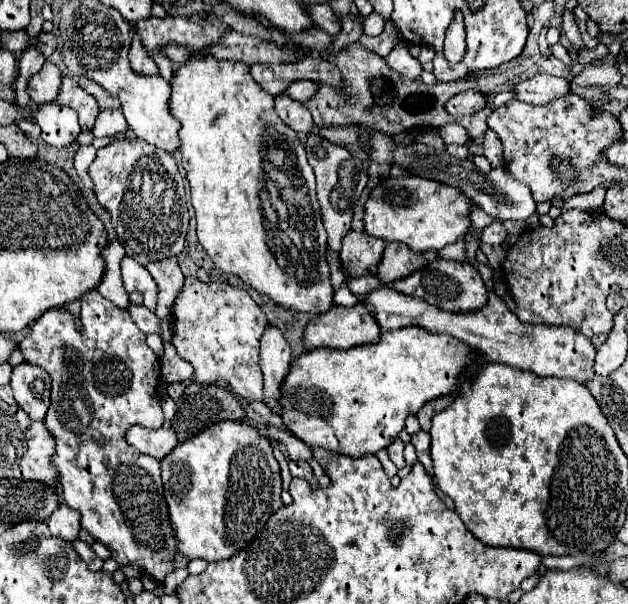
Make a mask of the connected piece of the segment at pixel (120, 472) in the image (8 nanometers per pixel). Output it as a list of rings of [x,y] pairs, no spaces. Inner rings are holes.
[[[96,289],[88,291],[80,303],[82,311],[78,319],[66,309],[50,309],[30,327],[28,337],[20,343],[26,363],[42,367],[52,377],[52,403],[44,423],[56,439],[52,463],[60,471],[62,497],[68,507],[80,511],[82,527],[94,541],[100,541],[110,549],[110,555],[118,565],[140,567],[152,575],[158,585],[164,585],[166,575],[174,571],[172,561],[178,557],[178,543],[174,543],[174,529],[170,527],[160,463],[152,457],[148,457],[148,461],[136,461],[140,453],[126,441],[126,431],[132,425],[160,429],[164,423],[158,399],[158,355],[146,345],[146,335],[138,331],[130,313],[104,299]]]

